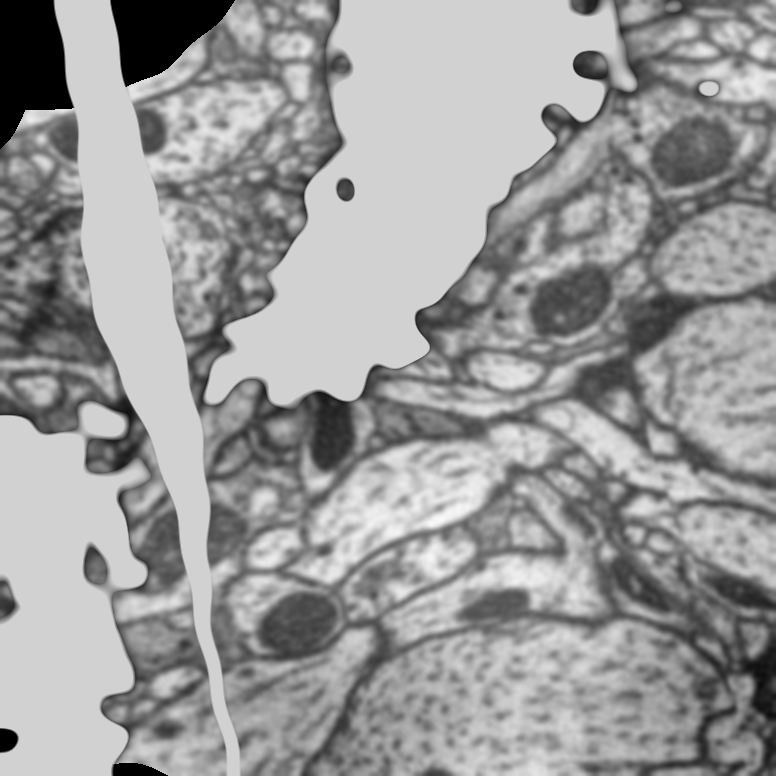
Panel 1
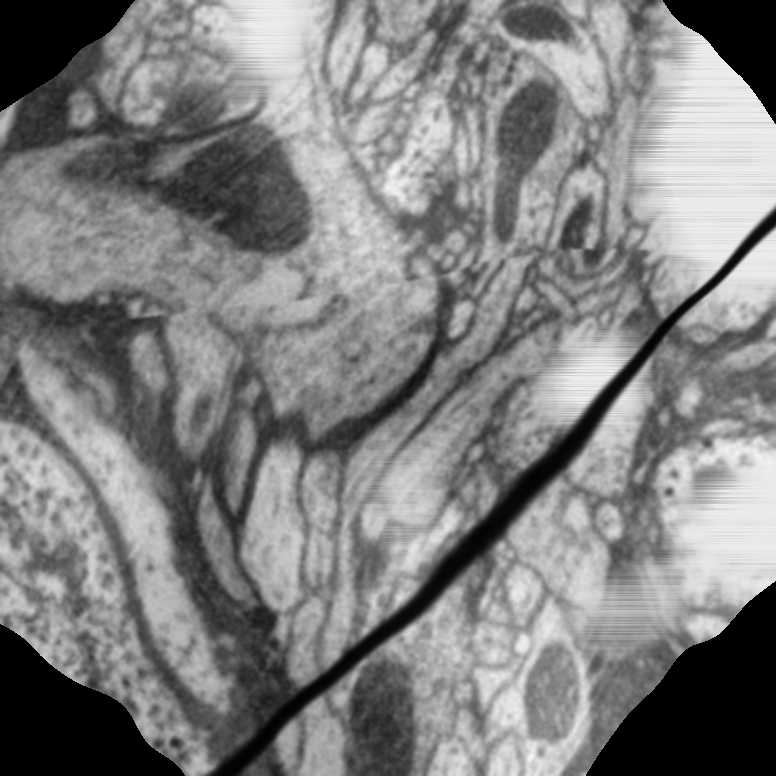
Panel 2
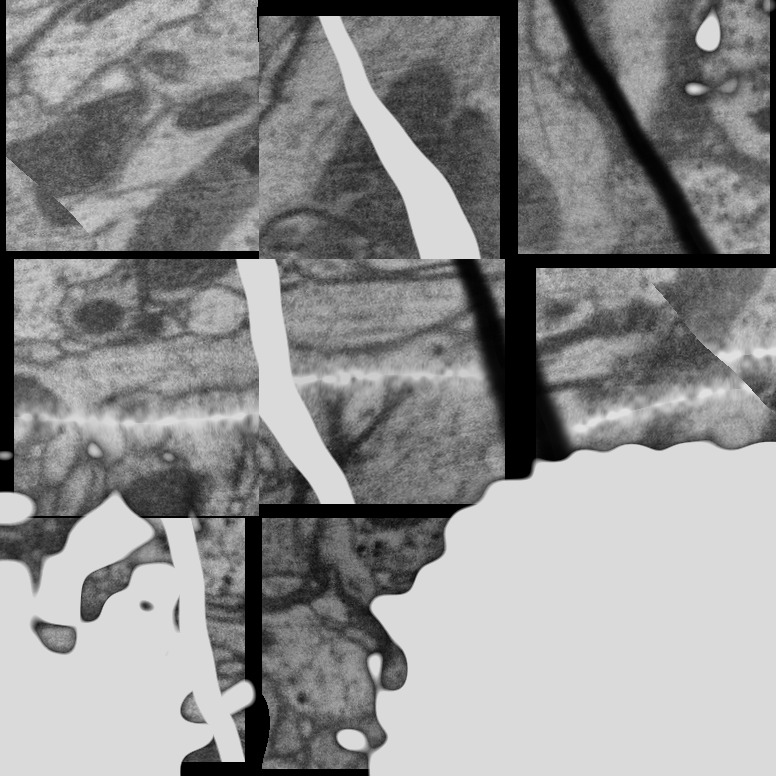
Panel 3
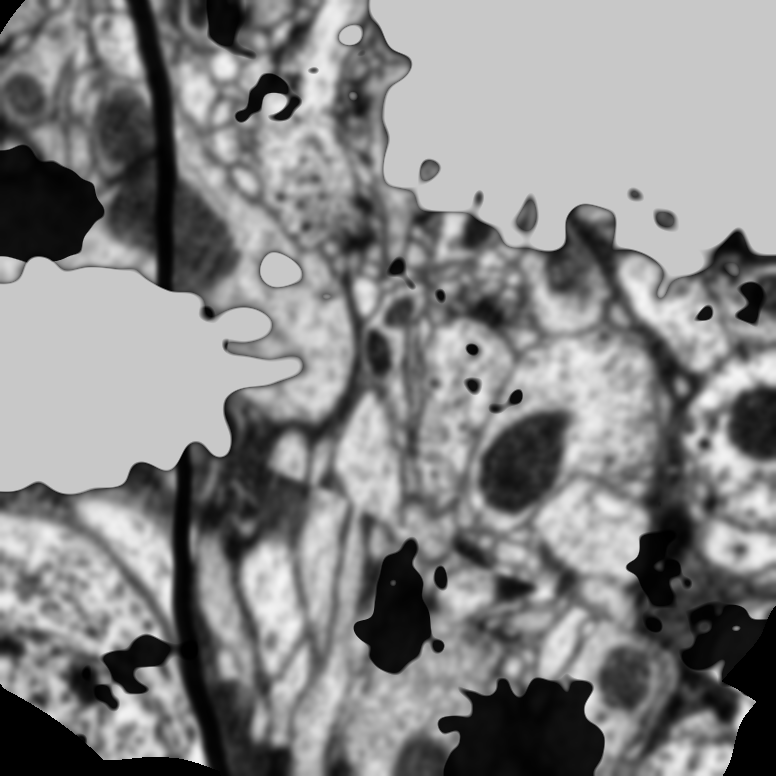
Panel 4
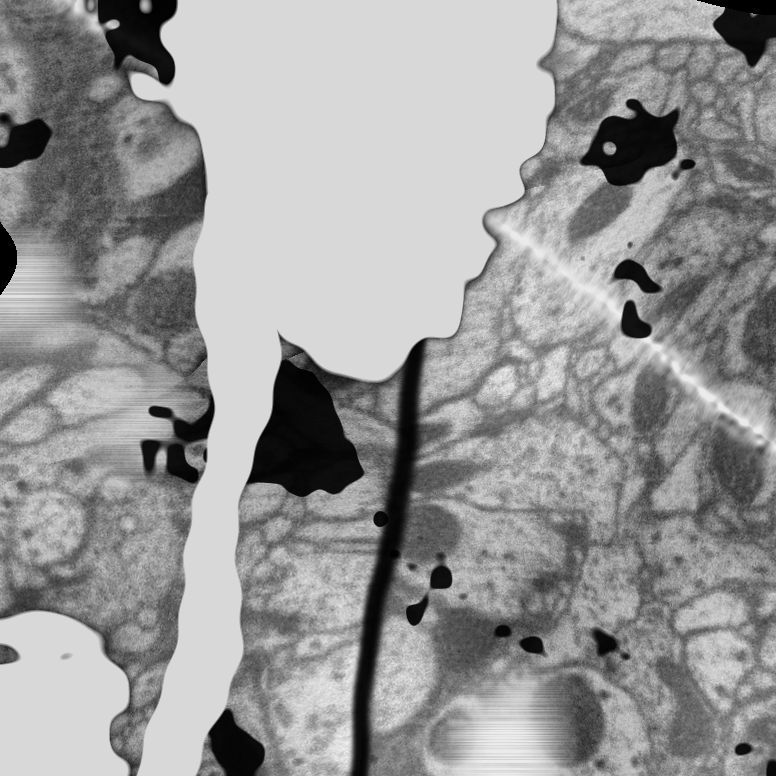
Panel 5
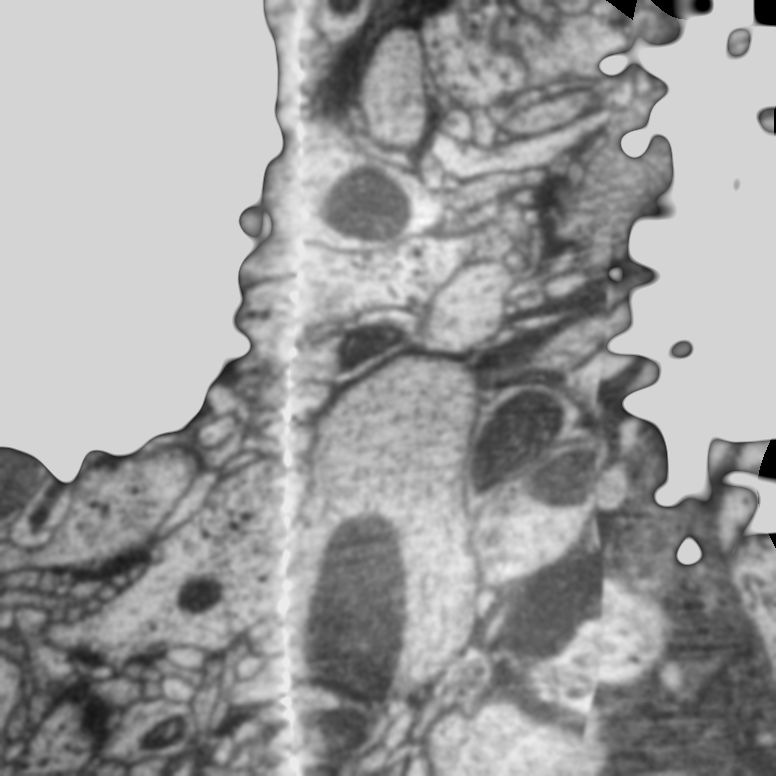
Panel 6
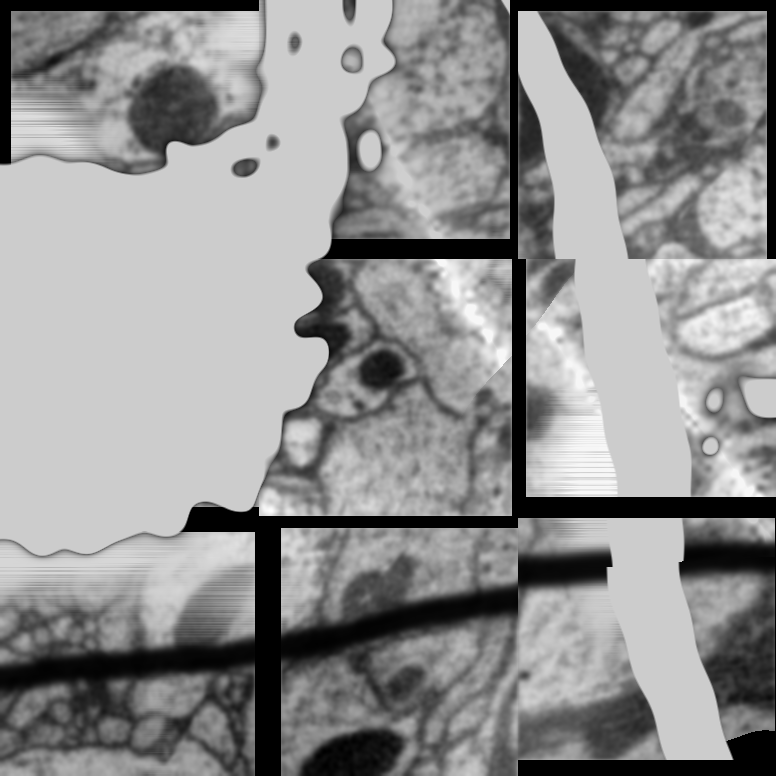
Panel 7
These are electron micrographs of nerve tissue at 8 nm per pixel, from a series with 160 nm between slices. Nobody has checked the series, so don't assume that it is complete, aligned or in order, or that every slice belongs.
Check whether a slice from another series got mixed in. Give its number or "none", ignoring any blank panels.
1

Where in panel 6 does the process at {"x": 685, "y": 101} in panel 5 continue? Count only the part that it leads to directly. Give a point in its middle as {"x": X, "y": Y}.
{"x": 203, "y": 586}

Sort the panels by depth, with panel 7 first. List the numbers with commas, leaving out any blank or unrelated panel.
7, 5, 6, 4, 2, 3

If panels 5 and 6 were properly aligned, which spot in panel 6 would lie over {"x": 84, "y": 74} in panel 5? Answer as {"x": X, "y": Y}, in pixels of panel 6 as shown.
{"x": 752, "y": 688}

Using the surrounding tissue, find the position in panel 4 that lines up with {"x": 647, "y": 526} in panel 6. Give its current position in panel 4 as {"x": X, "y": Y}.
{"x": 130, "y": 515}

